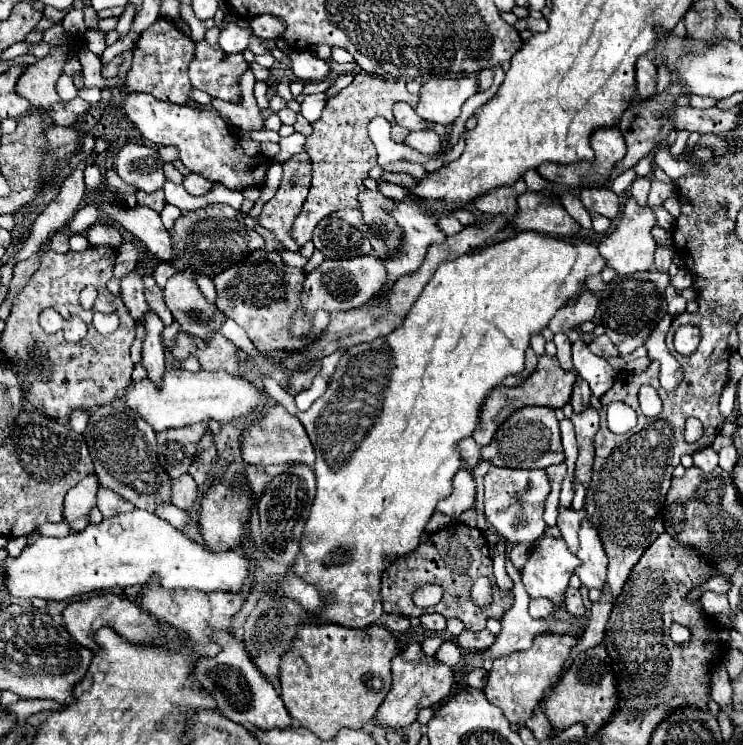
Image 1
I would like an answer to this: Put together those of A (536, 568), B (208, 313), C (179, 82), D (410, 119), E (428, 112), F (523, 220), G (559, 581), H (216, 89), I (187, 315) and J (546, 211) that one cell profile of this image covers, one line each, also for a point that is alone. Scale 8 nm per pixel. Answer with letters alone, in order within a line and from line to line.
A G
B I
C
D
E
F J
H

